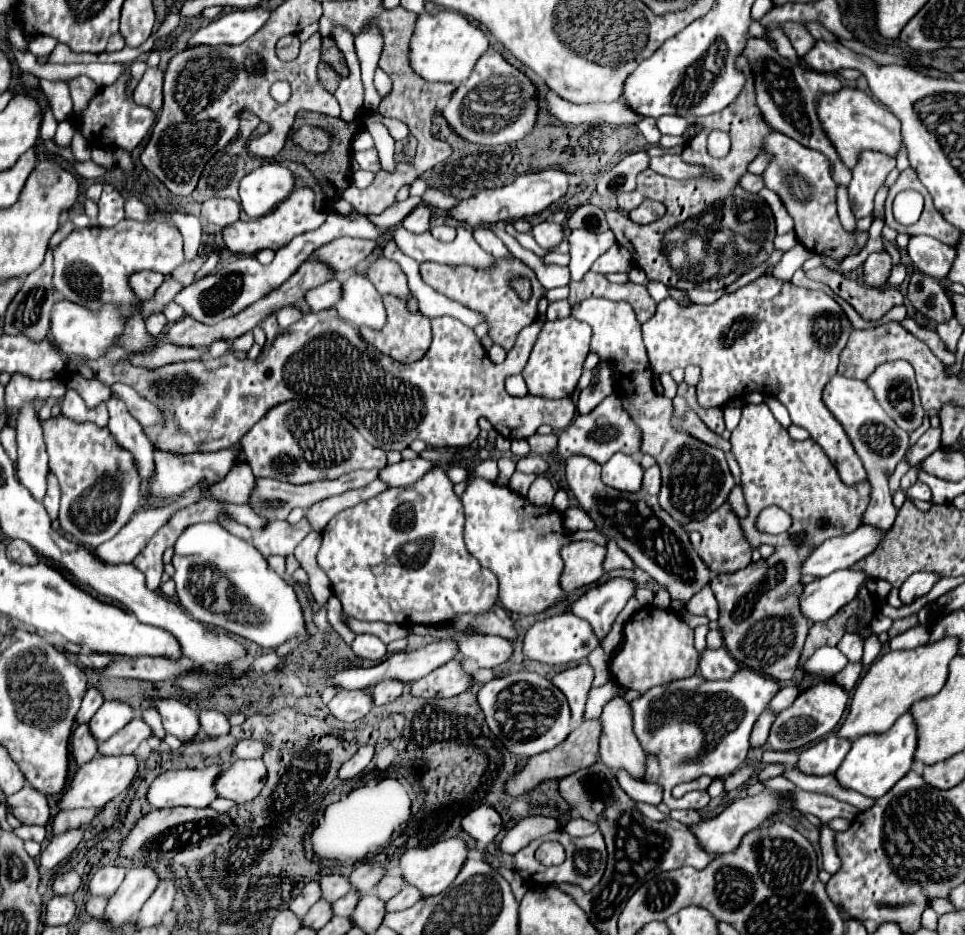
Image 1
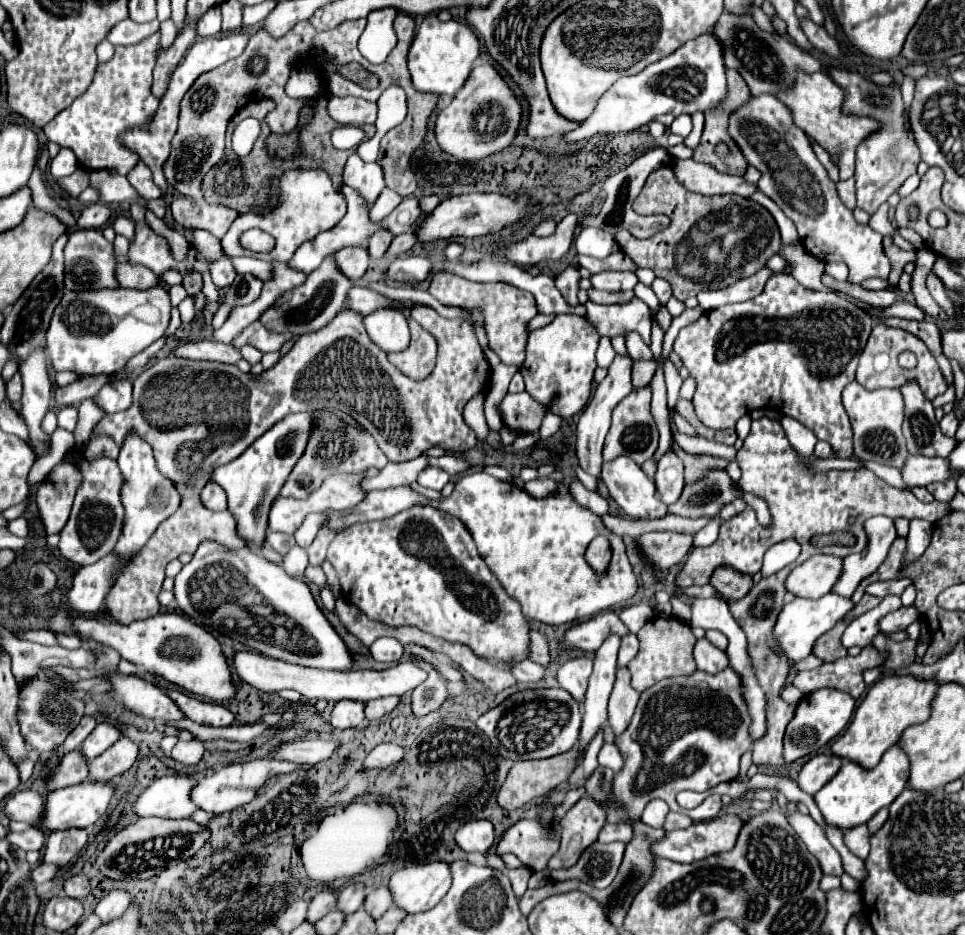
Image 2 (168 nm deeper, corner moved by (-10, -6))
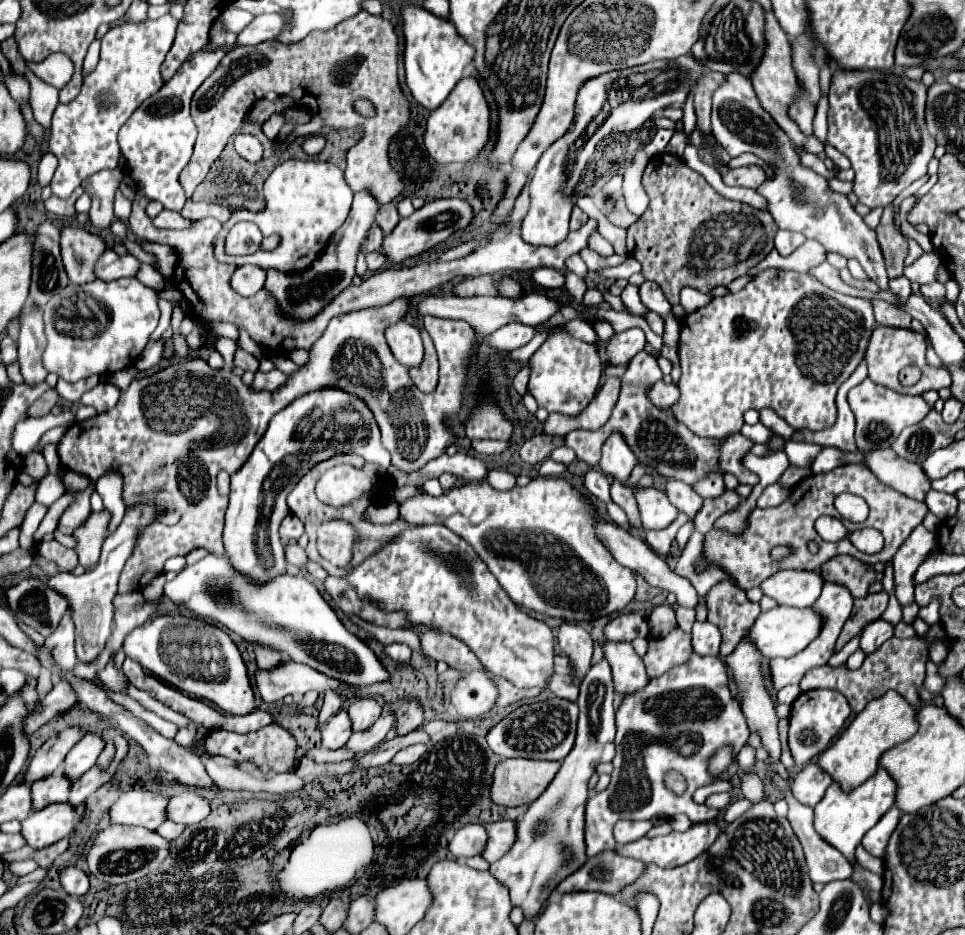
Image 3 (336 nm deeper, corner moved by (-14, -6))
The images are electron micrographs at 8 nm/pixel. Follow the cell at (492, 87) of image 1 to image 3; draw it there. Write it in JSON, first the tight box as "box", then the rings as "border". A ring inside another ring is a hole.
{"box":[424,79,490,165],"border":[[[462,79],[450,97],[430,113],[424,129],[424,147],[426,155],[440,165],[446,163],[464,163],[478,155],[486,145],[490,135],[490,111],[484,99],[484,93],[476,79]]]}

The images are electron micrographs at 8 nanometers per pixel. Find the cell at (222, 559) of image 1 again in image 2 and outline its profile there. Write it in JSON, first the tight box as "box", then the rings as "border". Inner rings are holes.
{"box":[174,541,352,671],"border":[[[202,541],[198,551],[194,553],[192,561],[182,567],[182,571],[176,575],[174,581],[174,595],[178,607],[196,623],[206,625],[222,635],[228,635],[230,639],[240,641],[242,645],[256,649],[262,655],[282,659],[288,663],[304,665],[304,667],[316,667],[316,669],[334,669],[334,671],[346,671],[352,667],[350,651],[346,649],[344,641],[338,637],[334,627],[328,623],[328,619],[318,609],[308,585],[300,579],[290,577],[280,565],[266,561],[264,557],[252,553],[248,547],[230,551],[222,545],[216,545],[216,541]],[[254,593],[264,599],[264,617],[258,617],[256,603],[246,603],[246,597]]]}

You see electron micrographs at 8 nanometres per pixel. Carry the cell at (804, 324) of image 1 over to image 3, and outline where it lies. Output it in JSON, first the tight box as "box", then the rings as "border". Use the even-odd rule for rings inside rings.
{"box":[672,269,874,437],"border":[[[766,269],[734,295],[716,297],[710,305],[686,315],[680,327],[680,399],[672,413],[702,437],[726,437],[740,431],[742,413],[772,407],[792,429],[820,431],[836,421],[836,391],[858,367],[874,329],[872,305],[866,299],[842,295],[810,273]]]}

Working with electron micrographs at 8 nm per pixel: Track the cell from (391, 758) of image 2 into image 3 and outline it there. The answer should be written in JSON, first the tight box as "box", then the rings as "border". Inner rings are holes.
{"box":[394,745,426,765],"border":[[[410,745],[410,747],[404,747],[404,749],[400,749],[396,755],[394,755],[394,763],[396,765],[404,765],[404,763],[414,763],[414,761],[418,761],[424,753],[426,753],[426,745]]]}

